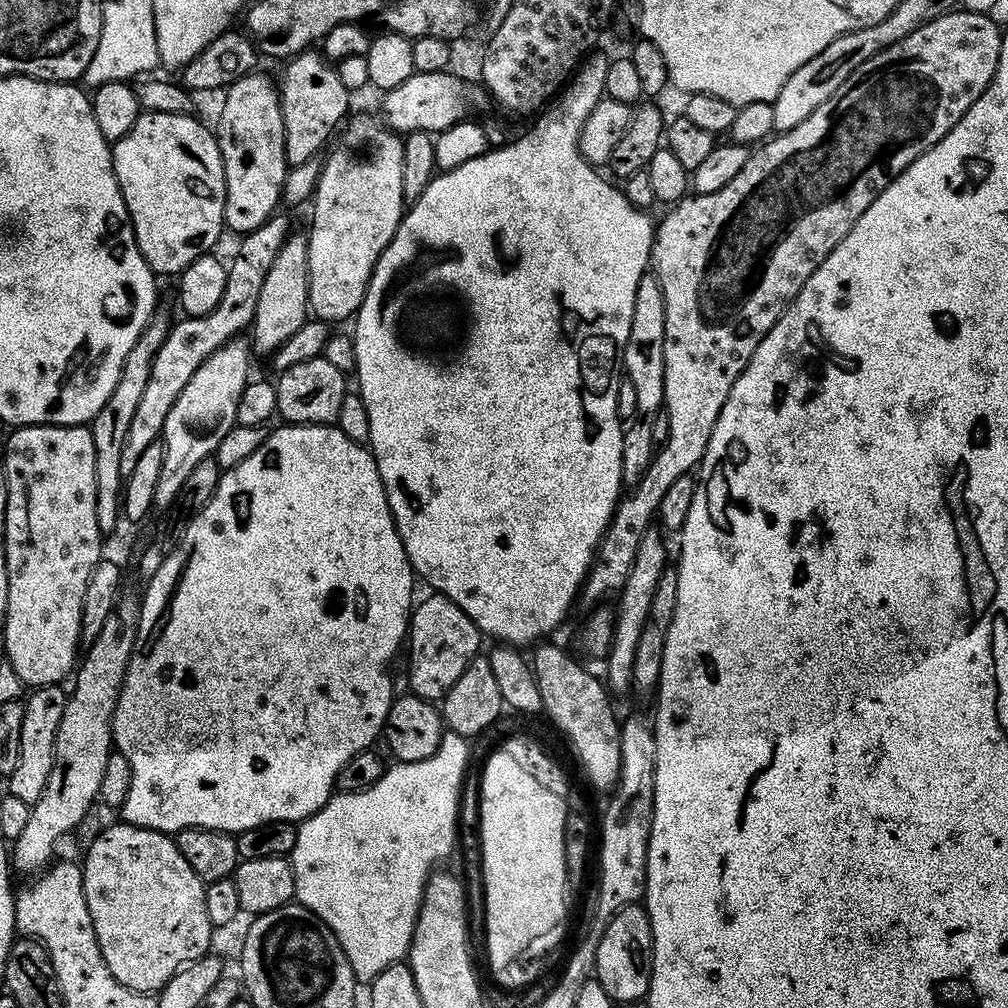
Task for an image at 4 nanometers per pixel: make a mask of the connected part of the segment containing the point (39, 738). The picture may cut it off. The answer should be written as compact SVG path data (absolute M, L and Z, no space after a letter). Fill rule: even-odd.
M47 684L41 688L31 689L23 701L22 743L20 743L18 762L14 766L14 774L6 777L7 795L22 798L29 806L42 798L42 790L46 790L46 782L50 782L50 770L54 766L54 746L58 738L58 726L62 722L64 707L69 693L63 692L60 684Z

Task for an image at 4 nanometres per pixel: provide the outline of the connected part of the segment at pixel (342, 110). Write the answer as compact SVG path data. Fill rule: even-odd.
M319 51L300 52L285 64L288 65L281 70L280 80L278 76L278 91L284 119L284 149L289 165L294 165L315 160L325 151L326 145L349 115L350 89L342 86L342 78L338 78L335 67Z

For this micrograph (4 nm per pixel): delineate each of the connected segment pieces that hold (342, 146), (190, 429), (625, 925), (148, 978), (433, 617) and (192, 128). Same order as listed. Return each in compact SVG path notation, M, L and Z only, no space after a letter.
M379 115L354 116L335 137L332 153L330 148L323 157L310 204L312 229L306 232L310 312L325 322L355 317L374 266L406 211L402 194L403 139Z
M233 338L224 343L198 370L194 370L194 378L182 386L182 394L170 406L170 414L166 414L166 422L162 433L164 457L161 473L158 477L155 507L166 510L174 502L178 490L182 490L182 482L192 473L198 462L209 459L215 453L218 442L237 424L238 398L242 398L242 390L250 383L248 376L248 356L250 344L247 339Z
M631 904L622 910L618 910L618 914L614 914L614 918L609 922L602 934L602 942L598 942L594 979L604 987L606 994L613 1002L620 1003L621 1000L621 1005L626 1006L632 1000L643 1001L647 997L651 973L652 931L650 930L650 922L648 921L648 910L647 907L640 904Z
M123 822L109 823L83 853L82 871L86 906L98 938L98 950L102 950L106 966L110 966L110 974L114 974L122 986L135 992L159 993L177 970L191 960L209 955L214 929L210 918L206 918L205 881L190 870L190 862L182 858L175 839L169 833Z
M428 594L424 601L417 603L410 613L410 623L406 633L406 652L408 648L408 684L411 695L431 700L433 702L443 701L444 695L462 678L462 670L470 666L470 662L481 651L480 640L482 633L476 627L475 622L467 616L461 608L450 598L439 594Z
M145 111L139 118L138 122L134 122L134 126L130 130L130 134L126 134L122 139L115 141L111 145L112 150L112 165L114 166L114 174L116 175L116 181L118 182L118 186L120 187L120 193L122 194L122 198L126 202L126 210L128 211L129 216L132 218L132 229L134 230L134 234L136 235L136 241L138 242L138 250L142 254L142 258L148 265L152 267L153 272L157 274L163 274L163 272L173 272L173 274L179 274L184 271L186 266L190 266L190 262L194 262L194 258L198 258L199 256L209 255L213 251L212 248L216 243L220 240L220 231L225 231L226 225L224 223L224 203L226 202L226 194L228 191L226 190L226 182L224 181L224 159L222 158L222 154L220 153L220 141L214 135L213 129L212 132L208 128L203 128L202 125L199 124L198 121L195 120L195 115L185 114L179 116L178 114L162 114L161 112L149 112Z

